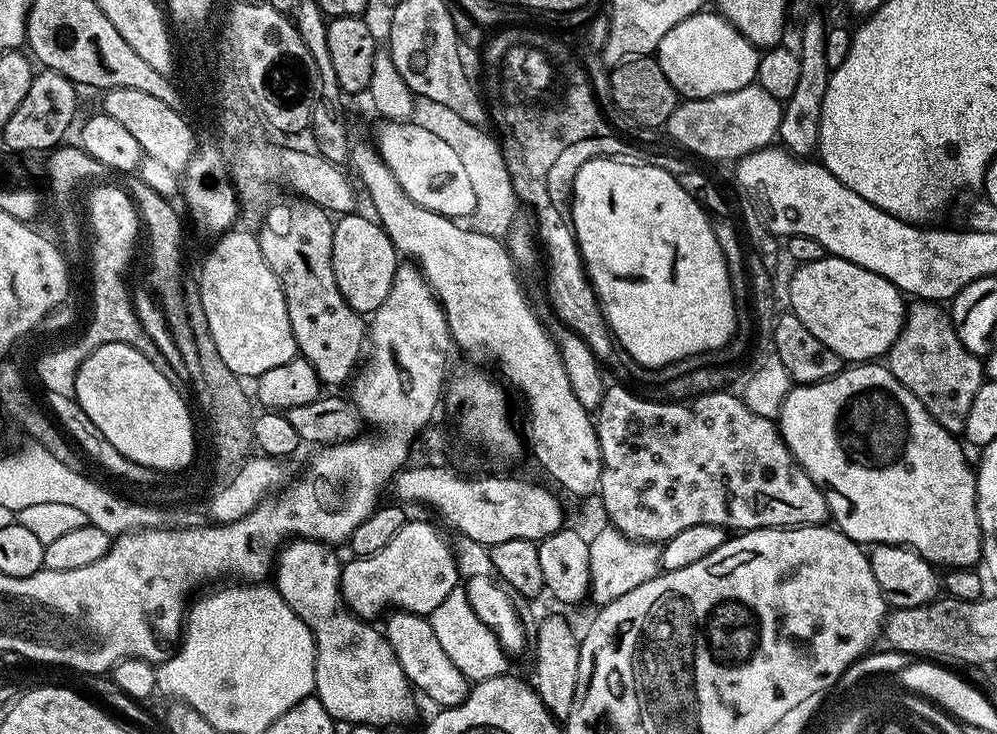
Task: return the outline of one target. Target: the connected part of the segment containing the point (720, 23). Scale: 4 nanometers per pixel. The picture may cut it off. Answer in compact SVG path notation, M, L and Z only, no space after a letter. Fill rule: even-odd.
M701 10L678 22L678 26L662 38L654 56L662 66L662 74L670 78L670 86L674 86L681 97L701 100L742 90L753 83L761 53L723 16L712 10Z

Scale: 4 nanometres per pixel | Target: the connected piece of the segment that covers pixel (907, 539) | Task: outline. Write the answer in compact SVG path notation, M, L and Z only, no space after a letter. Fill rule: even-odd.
M860 362L855 366L845 367L837 376L831 376L828 380L817 384L796 384L789 388L788 396L782 402L778 413L778 427L780 437L791 450L792 457L799 462L802 470L806 470L806 474L810 474L812 481L822 490L828 503L831 523L843 532L848 540L861 546L900 544L904 548L912 548L934 566L948 564L946 566L949 569L971 569L981 563L980 523L976 513L976 473L973 465L968 465L968 460L964 457L965 445L953 433L938 426L938 422L934 422L926 406L922 406L922 402L918 402L918 398L914 398L914 394L910 394L910 390L906 390L906 386L902 386L902 382L898 382L898 378L894 378L894 374L883 363Z

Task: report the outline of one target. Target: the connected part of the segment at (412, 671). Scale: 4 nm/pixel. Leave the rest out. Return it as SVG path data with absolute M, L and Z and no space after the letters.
M396 610L384 622L382 631L390 642L390 650L394 650L394 658L398 658L409 684L421 697L424 695L433 700L440 708L453 708L468 697L470 682L457 670L454 662L446 658L446 650L442 650L442 642L438 642L438 634L434 634L429 617Z

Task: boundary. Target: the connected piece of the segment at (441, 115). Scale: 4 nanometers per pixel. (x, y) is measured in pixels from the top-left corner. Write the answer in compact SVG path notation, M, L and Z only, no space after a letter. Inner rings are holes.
M424 98L415 101L414 120L415 123L425 127L426 130L433 131L438 138L449 143L461 159L475 198L475 210L470 217L470 227L476 233L505 239L515 227L514 214L520 204L513 190L499 141L486 133L488 131L483 127L471 125L447 106Z

